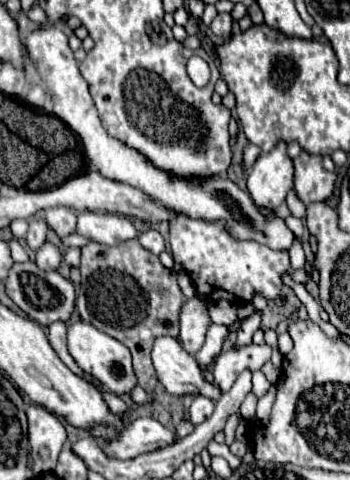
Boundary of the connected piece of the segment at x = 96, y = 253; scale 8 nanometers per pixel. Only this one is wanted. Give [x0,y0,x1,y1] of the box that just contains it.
[77,240,183,392]

